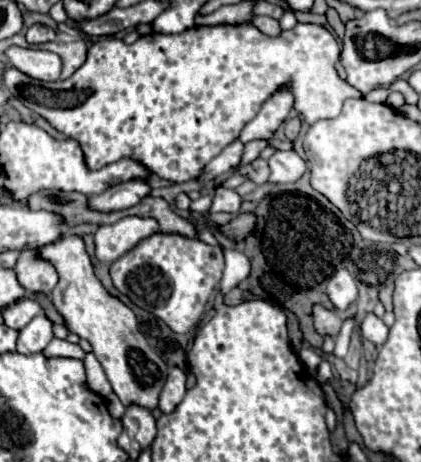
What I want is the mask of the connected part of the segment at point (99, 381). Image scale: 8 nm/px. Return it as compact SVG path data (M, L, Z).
M93 352L85 354L85 370L87 370L87 384L89 384L89 388L95 394L99 394L99 396L109 396L111 394L111 384L105 378L105 372L103 372L103 368L97 362Z

